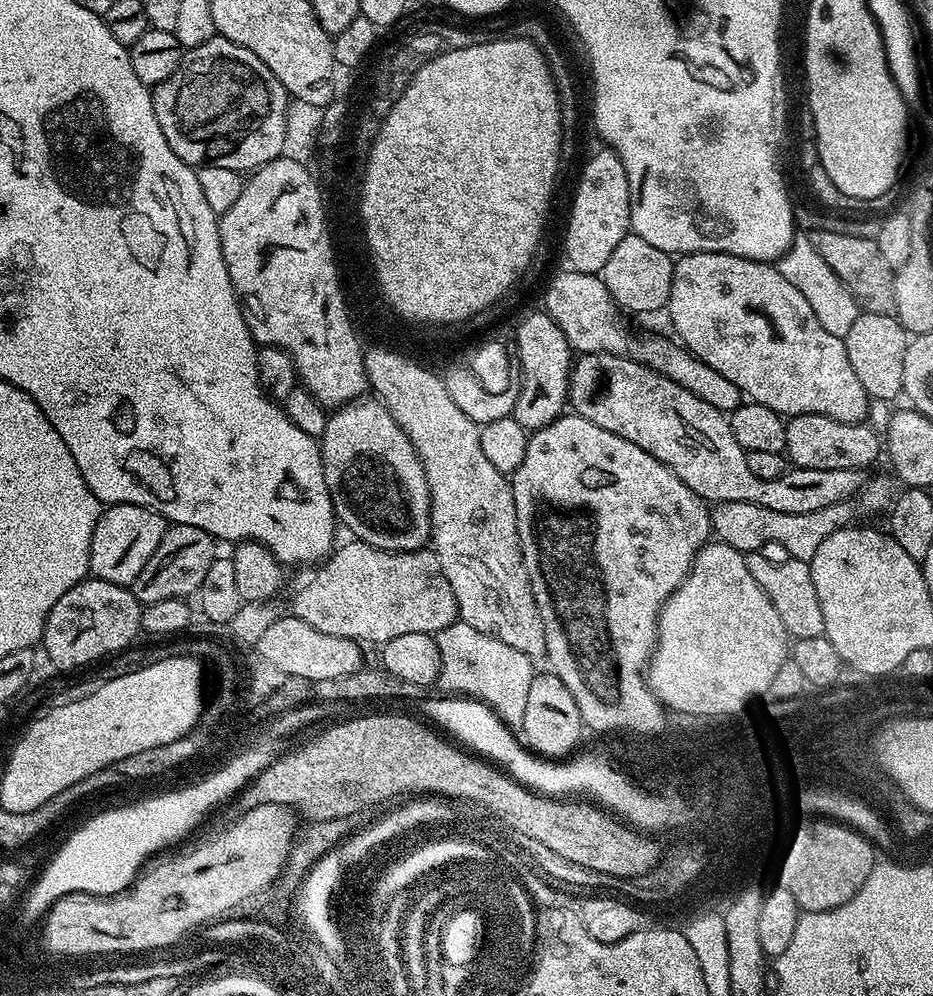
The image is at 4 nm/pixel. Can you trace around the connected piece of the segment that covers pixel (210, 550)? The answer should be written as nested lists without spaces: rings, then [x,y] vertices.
[[[172,524],[164,533],[162,542],[158,542],[158,550],[146,566],[142,566],[142,574],[138,574],[134,591],[141,605],[157,604],[167,600],[182,600],[199,593],[202,578],[206,578],[206,570],[218,559],[217,541],[206,530],[198,530],[198,526]]]

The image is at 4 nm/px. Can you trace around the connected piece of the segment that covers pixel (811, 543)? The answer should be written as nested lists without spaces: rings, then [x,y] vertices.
[[[726,502],[711,509],[712,530],[719,543],[728,544],[745,554],[767,549],[767,544],[781,544],[791,559],[811,562],[818,546],[822,546],[830,534],[853,523],[852,507],[851,503],[835,504],[814,514],[778,514],[778,510],[754,506],[754,502]]]

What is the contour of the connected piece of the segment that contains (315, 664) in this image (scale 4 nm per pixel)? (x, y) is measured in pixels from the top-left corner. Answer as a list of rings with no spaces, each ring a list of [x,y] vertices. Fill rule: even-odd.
[[[284,614],[267,627],[254,647],[254,652],[266,662],[274,663],[278,670],[296,675],[309,682],[324,679],[343,680],[361,671],[364,660],[361,645],[350,638],[334,638],[334,634],[324,634],[295,614]]]

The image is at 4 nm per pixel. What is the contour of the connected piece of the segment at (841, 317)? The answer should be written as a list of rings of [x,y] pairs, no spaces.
[[[797,235],[793,239],[788,251],[780,257],[778,267],[782,278],[786,278],[786,282],[790,282],[790,286],[798,286],[798,290],[802,290],[802,298],[806,298],[806,302],[810,302],[810,310],[814,310],[814,318],[818,318],[818,322],[822,322],[822,330],[826,330],[826,334],[834,334],[842,338],[850,330],[850,326],[854,326],[854,322],[862,311],[860,305],[848,293],[844,283],[830,270],[830,266],[826,266],[826,262],[822,262],[822,258],[814,250],[807,235]]]

